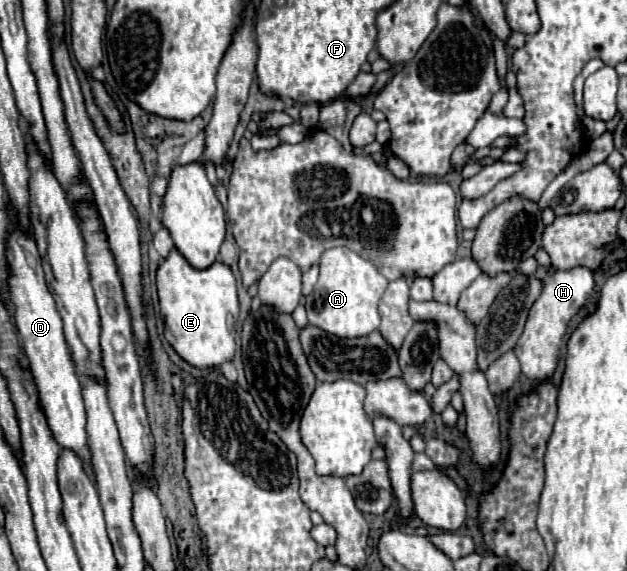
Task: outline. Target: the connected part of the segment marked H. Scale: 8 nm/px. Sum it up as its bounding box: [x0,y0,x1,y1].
[513,266,595,382]

